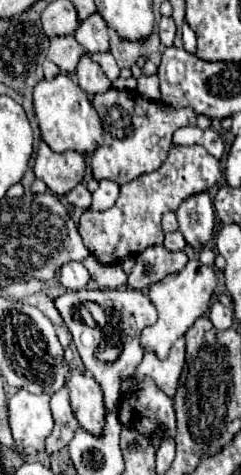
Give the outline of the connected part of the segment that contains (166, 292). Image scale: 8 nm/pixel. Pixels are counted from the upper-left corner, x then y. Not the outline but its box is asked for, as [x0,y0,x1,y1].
[141,259,217,359]

